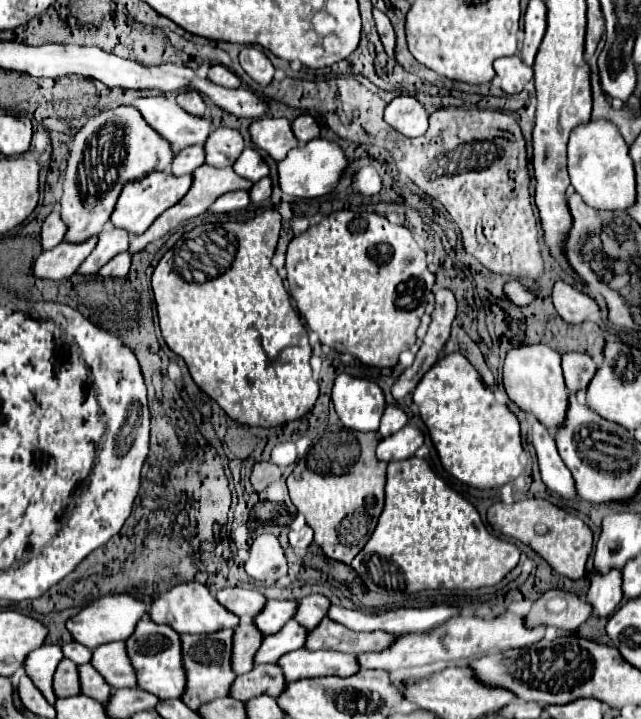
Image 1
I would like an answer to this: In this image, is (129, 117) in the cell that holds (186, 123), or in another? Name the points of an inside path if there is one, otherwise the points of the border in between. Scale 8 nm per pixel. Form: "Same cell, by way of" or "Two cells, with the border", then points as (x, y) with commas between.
Two cells, with the border (126, 104), (137, 107), (137, 110), (141, 111), (143, 118), (146, 118), (149, 126), (152, 126), (163, 135), (165, 140), (169, 141), (174, 155)

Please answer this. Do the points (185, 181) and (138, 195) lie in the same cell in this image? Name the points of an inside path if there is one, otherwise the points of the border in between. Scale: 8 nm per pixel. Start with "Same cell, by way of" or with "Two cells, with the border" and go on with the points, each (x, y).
Same cell, by way of (139, 196)

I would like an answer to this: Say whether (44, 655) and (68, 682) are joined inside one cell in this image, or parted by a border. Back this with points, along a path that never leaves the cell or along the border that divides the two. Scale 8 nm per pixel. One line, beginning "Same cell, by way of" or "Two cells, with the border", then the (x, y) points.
Two cells, with the border (58, 699), (55, 696), (55, 693), (53, 692), (53, 674), (54, 671), (57, 669), (58, 663), (62, 662), (64, 657)

